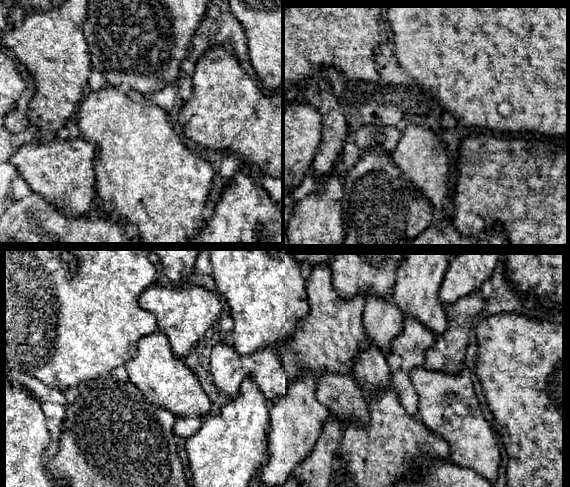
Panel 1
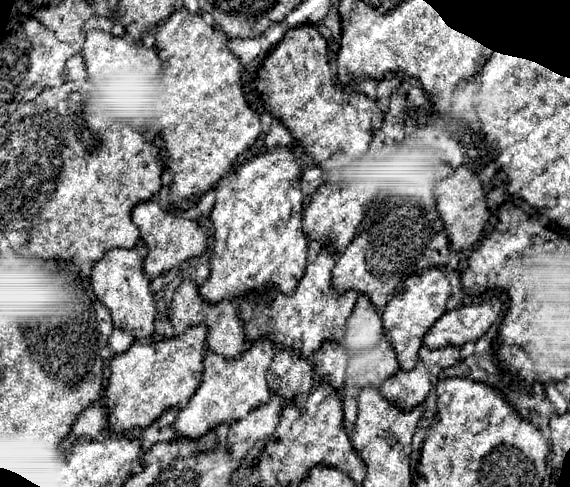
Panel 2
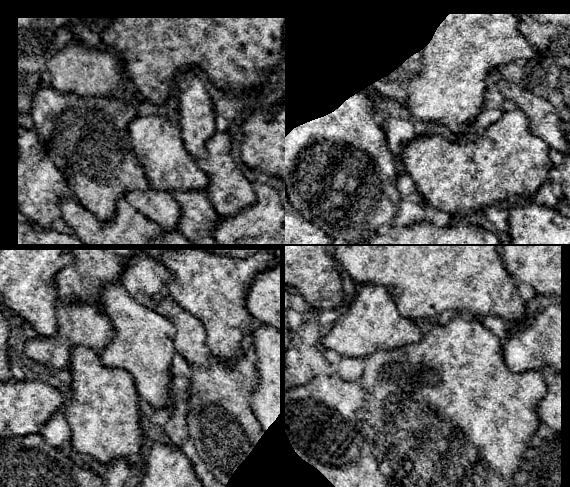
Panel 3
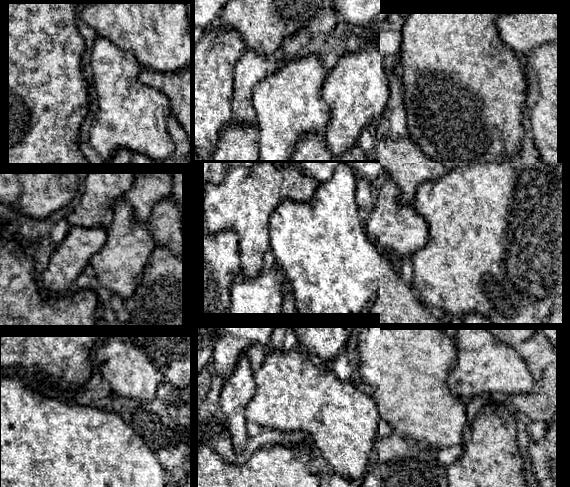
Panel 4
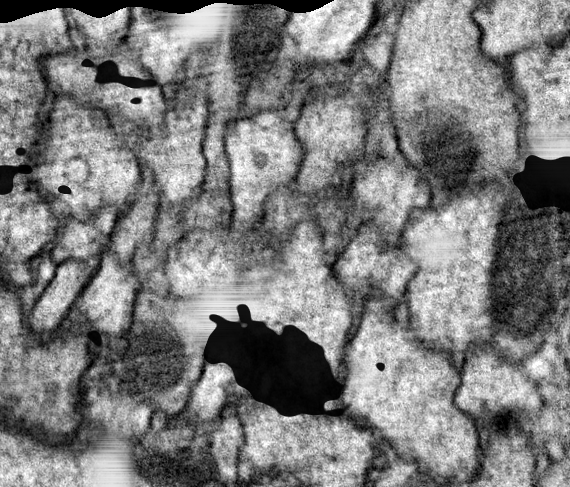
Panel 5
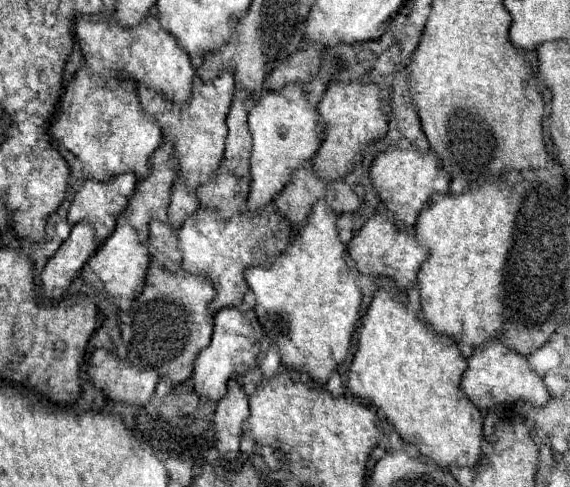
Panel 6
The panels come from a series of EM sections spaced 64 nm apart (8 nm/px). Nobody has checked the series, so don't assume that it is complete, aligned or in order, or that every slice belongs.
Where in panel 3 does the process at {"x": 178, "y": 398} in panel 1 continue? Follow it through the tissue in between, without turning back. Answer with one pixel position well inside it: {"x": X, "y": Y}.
{"x": 9, "y": 408}

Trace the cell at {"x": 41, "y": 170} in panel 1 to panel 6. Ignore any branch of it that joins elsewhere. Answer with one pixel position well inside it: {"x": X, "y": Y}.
{"x": 495, "y": 378}

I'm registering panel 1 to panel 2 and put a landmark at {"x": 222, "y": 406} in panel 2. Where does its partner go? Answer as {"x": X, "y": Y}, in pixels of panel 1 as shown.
{"x": 290, "y": 439}

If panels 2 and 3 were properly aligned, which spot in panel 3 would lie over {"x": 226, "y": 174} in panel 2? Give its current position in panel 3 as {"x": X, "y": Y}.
{"x": 513, "y": 271}

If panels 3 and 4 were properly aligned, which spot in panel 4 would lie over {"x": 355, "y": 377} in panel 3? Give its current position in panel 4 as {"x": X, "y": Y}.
{"x": 535, "y": 337}

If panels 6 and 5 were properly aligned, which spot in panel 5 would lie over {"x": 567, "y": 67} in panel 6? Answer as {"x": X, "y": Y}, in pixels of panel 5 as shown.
{"x": 539, "y": 76}

